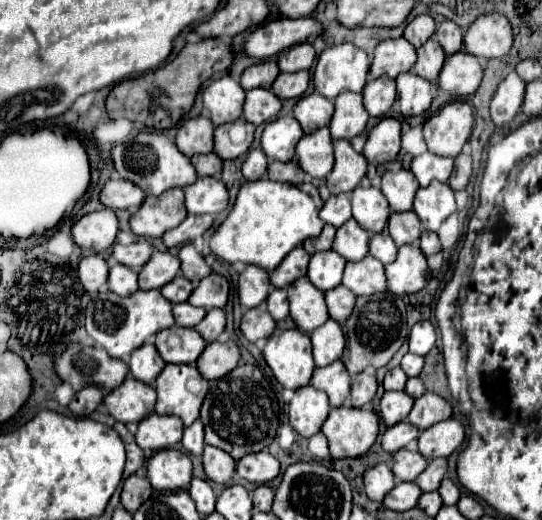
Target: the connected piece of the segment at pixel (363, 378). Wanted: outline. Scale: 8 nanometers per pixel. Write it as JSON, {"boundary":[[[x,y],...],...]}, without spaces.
{"boundary":[[[359,373],[353,383],[351,383],[351,405],[353,407],[363,407],[365,403],[369,403],[373,399],[377,391],[377,379],[375,375],[369,375],[369,373]]]}

